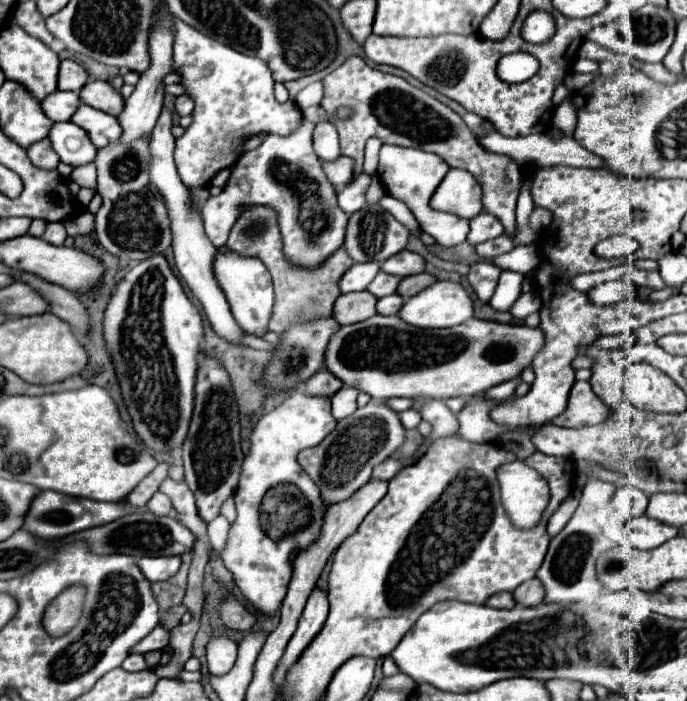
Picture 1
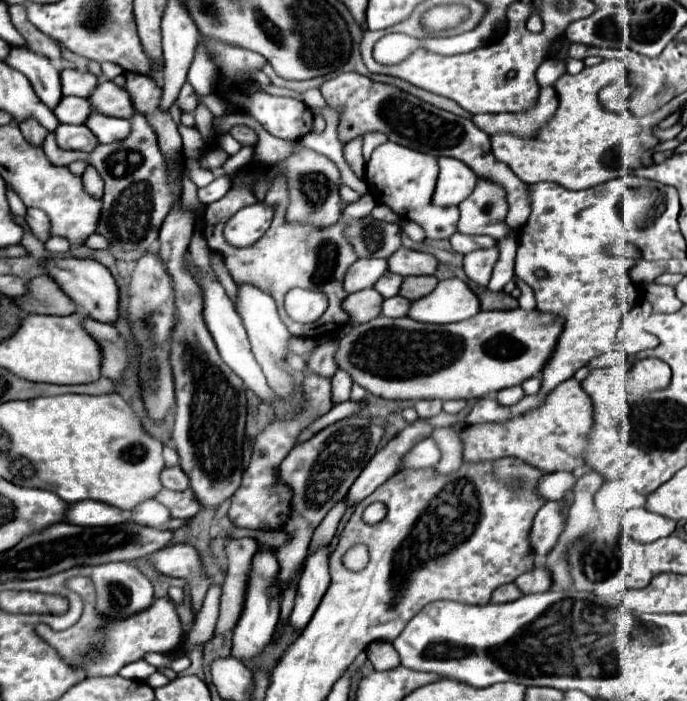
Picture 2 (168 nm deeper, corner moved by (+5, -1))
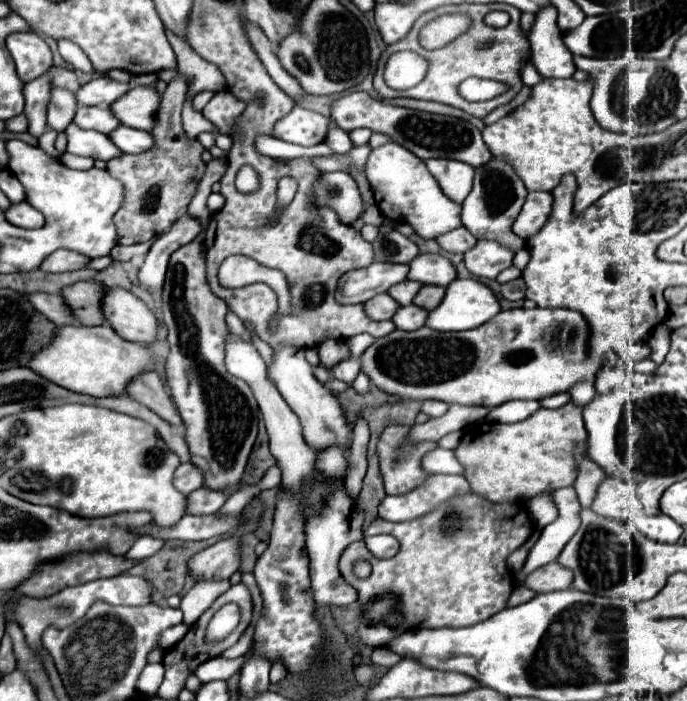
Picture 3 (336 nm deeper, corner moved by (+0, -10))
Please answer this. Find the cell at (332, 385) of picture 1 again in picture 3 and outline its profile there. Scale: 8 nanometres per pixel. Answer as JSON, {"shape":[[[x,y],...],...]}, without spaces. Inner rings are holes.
{"shape":[[[325,340],[317,350],[319,350],[321,366],[327,370],[331,370],[335,364],[347,360],[347,354],[351,354],[343,340]]]}

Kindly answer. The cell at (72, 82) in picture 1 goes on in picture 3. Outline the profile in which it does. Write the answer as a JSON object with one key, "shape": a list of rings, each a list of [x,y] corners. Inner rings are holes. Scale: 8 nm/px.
{"shape":[[[93,78],[75,92],[75,98],[79,104],[85,106],[109,106],[111,102],[121,98],[127,90],[129,84],[121,84],[111,78]]]}

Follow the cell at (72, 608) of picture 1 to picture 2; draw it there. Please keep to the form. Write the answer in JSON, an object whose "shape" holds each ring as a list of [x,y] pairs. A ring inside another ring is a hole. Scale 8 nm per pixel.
{"shape":[[[74,577],[68,581],[68,587],[80,593],[80,597],[84,599],[84,613],[80,621],[64,631],[54,631],[48,625],[38,625],[36,633],[48,645],[52,645],[70,667],[82,671],[86,677],[114,677],[124,665],[144,659],[146,653],[170,653],[178,647],[182,639],[182,625],[172,599],[154,599],[148,609],[138,611],[130,617],[114,619],[96,611],[96,591],[90,579]]]}

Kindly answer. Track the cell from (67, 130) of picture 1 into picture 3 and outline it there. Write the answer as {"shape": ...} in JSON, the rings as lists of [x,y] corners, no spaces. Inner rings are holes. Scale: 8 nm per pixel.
{"shape":[[[69,124],[67,130],[67,152],[77,156],[89,156],[93,160],[111,160],[113,156],[119,156],[121,150],[115,148],[115,144],[103,136],[101,132],[81,130],[75,124]]]}

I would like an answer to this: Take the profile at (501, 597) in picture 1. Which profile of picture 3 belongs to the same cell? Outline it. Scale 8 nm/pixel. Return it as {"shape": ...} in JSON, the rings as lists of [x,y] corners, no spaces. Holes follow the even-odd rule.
{"shape":[[[517,586],[517,588],[513,590],[513,594],[509,596],[509,600],[507,600],[507,606],[525,604],[525,602],[529,602],[533,596],[535,596],[533,590],[529,590],[529,588],[525,588],[525,586]]]}

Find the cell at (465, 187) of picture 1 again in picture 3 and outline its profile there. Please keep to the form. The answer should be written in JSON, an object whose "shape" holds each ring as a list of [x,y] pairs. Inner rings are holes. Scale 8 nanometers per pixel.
{"shape":[[[427,160],[427,168],[449,200],[461,204],[469,196],[475,176],[475,170],[469,164],[455,160]]]}

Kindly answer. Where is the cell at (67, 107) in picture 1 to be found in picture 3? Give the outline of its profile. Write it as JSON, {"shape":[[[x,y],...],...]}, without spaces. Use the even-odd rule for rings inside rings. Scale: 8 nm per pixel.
{"shape":[[[79,106],[73,122],[83,130],[97,130],[103,134],[109,134],[119,126],[119,120],[113,116],[113,112],[101,106]]]}

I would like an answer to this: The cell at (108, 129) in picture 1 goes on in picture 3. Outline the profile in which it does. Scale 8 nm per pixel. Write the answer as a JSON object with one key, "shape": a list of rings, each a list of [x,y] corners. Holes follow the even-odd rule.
{"shape":[[[129,126],[115,128],[115,132],[111,132],[109,138],[117,148],[121,148],[121,152],[131,152],[131,154],[145,152],[153,146],[153,138],[151,138],[149,132],[135,130],[135,128],[129,128]]]}

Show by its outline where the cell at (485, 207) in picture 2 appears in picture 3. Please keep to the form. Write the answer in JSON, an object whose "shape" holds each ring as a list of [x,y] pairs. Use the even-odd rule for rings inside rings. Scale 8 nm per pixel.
{"shape":[[[491,158],[491,162],[475,170],[475,182],[473,182],[471,196],[467,196],[467,200],[463,202],[463,212],[461,212],[463,226],[477,240],[495,240],[499,244],[505,244],[505,248],[511,248],[513,252],[517,252],[525,246],[525,240],[515,236],[511,226],[521,212],[525,196],[527,196],[527,190],[521,178],[513,172],[513,168],[497,158]]]}

